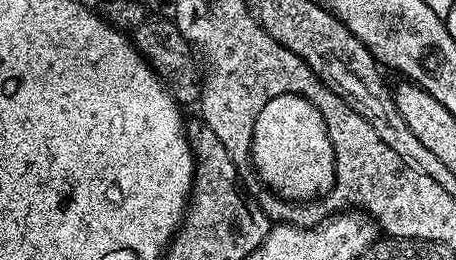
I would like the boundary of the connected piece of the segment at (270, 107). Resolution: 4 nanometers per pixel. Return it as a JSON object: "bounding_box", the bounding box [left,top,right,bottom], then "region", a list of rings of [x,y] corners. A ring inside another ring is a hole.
{"bounding_box":[251,92,336,203],"region":[[[293,92],[276,95],[259,111],[251,156],[264,184],[284,200],[309,203],[327,197],[336,185],[336,159],[324,113],[317,103]]]}

